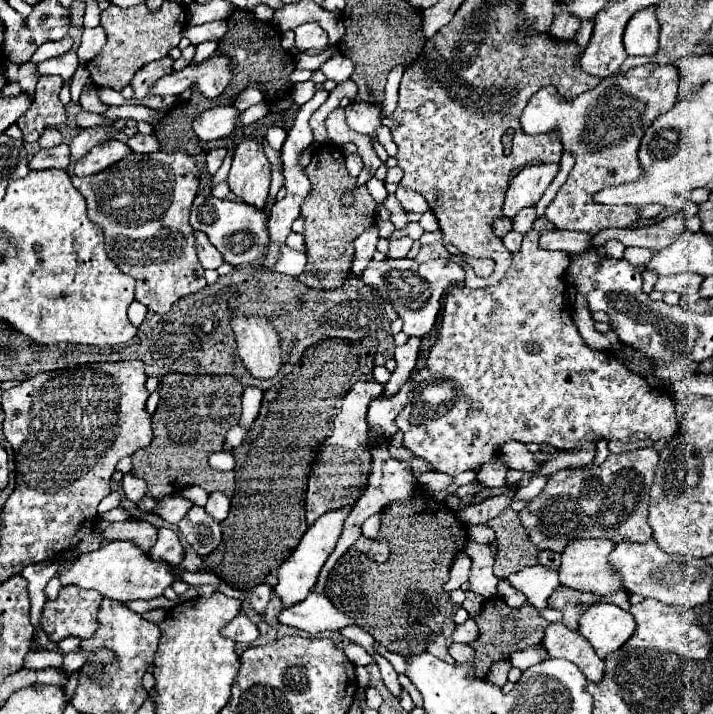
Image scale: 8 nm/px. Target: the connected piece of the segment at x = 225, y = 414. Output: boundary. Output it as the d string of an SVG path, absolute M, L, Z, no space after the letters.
M166 374L158 384L160 404L152 416L154 438L144 450L136 450L132 458L132 474L146 482L146 494L168 496L178 494L186 486L202 486L206 492L224 492L234 496L234 472L216 472L208 464L208 456L222 450L226 432L240 420L240 398L244 386L232 376L190 376Z

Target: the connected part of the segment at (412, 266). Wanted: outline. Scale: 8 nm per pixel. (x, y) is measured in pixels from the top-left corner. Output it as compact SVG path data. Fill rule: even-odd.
M408 258L382 262L370 260L360 280L366 282L368 286L374 286L380 292L380 296L396 308L398 316L404 320L404 332L408 336L422 338L434 328L440 312L440 300L446 294L446 290L464 280L464 270L460 264L452 260L428 260L424 264L416 264L414 260Z

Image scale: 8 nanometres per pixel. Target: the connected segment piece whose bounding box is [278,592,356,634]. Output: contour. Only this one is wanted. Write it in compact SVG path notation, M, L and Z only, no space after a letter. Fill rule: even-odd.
M312 592L306 602L292 606L290 610L282 610L278 614L280 624L288 624L310 634L320 634L326 630L342 630L346 626L356 626L356 620L348 614L340 612L332 602L318 592Z

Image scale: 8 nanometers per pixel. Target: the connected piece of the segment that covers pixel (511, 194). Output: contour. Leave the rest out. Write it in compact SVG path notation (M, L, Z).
M538 164L526 166L518 176L514 176L506 192L504 216L512 220L522 208L534 206L542 198L550 182L556 178L558 170L560 164Z

